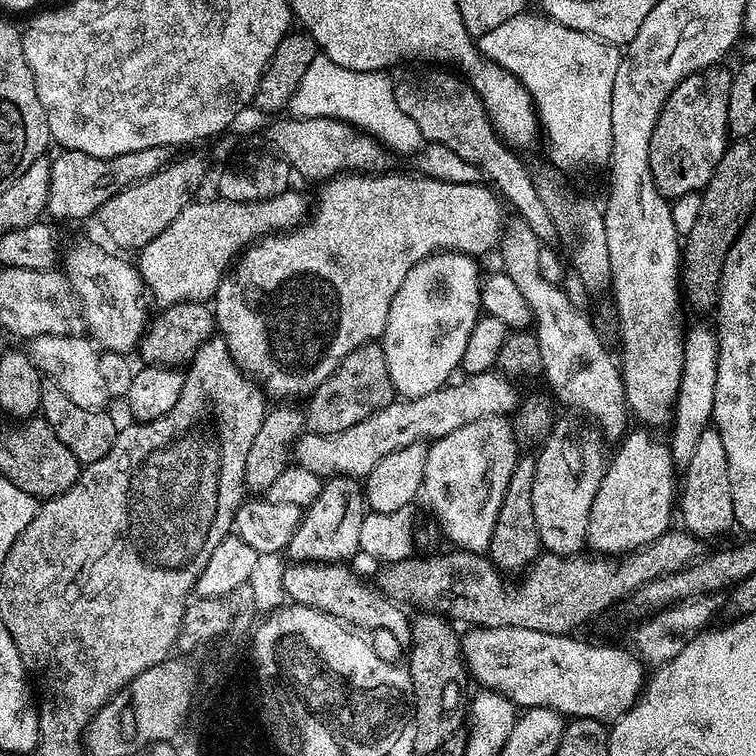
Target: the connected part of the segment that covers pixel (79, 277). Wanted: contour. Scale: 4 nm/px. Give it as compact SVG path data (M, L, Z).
M88 240L72 244L68 253L63 253L62 272L83 311L87 335L105 352L128 354L131 353L131 348L133 351L139 345L140 333L150 319L150 312L144 309L146 285L133 265L131 268L122 257L115 256L120 254L112 252L107 252Z

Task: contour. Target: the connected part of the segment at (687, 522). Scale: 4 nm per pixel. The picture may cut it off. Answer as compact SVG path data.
M714 426L702 430L698 442L694 445L694 454L690 462L682 470L682 483L678 488L678 516L684 519L683 527L694 536L709 538L708 536L720 536L734 528L734 502L730 494L730 474L726 466L726 449L722 447L722 438Z

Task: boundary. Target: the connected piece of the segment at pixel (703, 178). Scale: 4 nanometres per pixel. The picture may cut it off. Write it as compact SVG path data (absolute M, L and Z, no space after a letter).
M713 66L685 76L666 98L650 134L648 166L656 189L665 198L699 193L714 174L724 149L730 143L728 103L732 93L731 71Z

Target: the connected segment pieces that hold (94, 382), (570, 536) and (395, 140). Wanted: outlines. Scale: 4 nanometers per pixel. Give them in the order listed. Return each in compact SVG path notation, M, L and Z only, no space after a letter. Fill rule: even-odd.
M42 334L27 341L26 351L41 377L55 382L66 394L66 398L70 398L70 402L95 412L101 411L105 407L104 403L109 403L106 382L99 371L100 352L91 339L80 334L73 336Z
M564 415L568 416L561 420L559 417L553 423L551 432L539 445L540 456L535 457L532 497L534 522L538 522L543 551L559 556L574 556L585 547L588 538L590 506L594 506L594 494L598 494L598 486L604 477L606 452L604 456L605 445L599 431L591 427L583 428L579 415Z
M317 54L314 62L310 62L306 74L302 74L298 90L294 90L290 105L291 115L301 120L306 118L343 120L345 124L373 136L393 153L419 153L422 148L422 137L418 126L398 108L393 92L393 81L387 80L386 77L384 72L346 70L330 62L330 58L326 58L323 54Z

